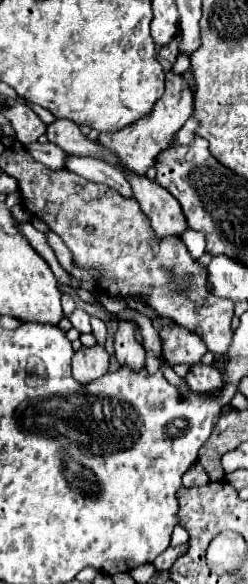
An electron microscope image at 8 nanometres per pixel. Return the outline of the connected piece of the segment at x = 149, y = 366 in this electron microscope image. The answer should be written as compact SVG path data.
M126 310L118 314L120 318L134 320L140 327L143 337L143 346L146 350L145 367L149 374L154 374L159 370L158 357L161 354L162 344L157 330L152 325L152 321L144 314L134 310Z

